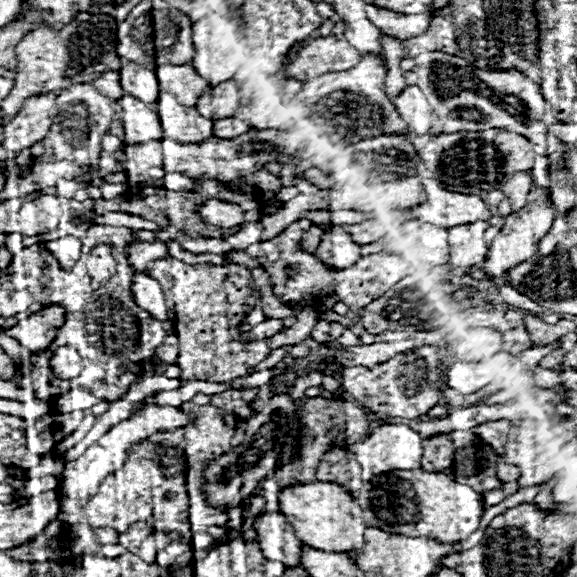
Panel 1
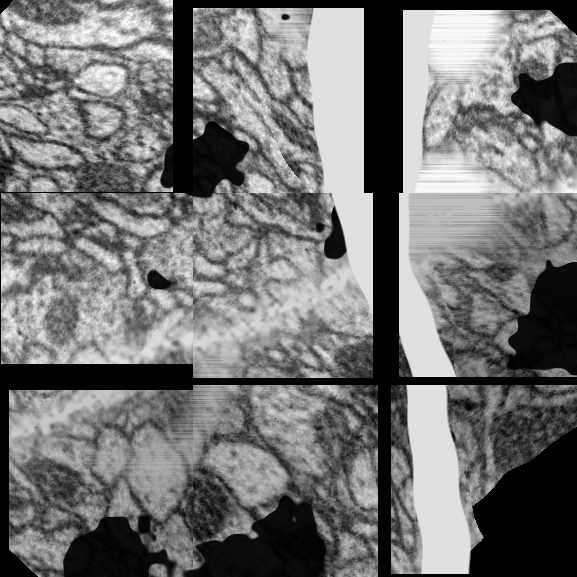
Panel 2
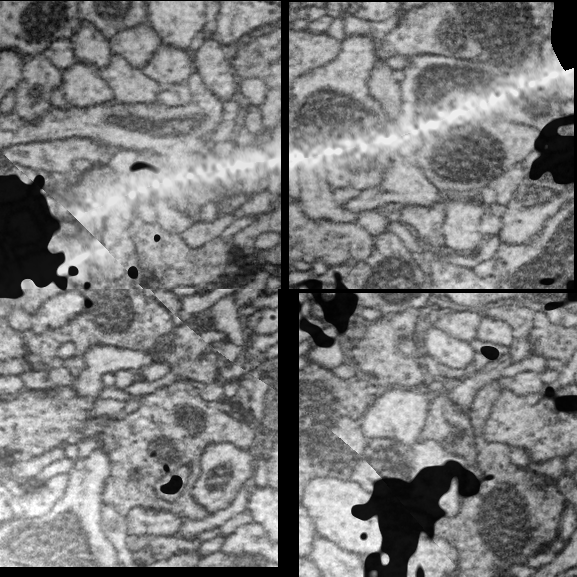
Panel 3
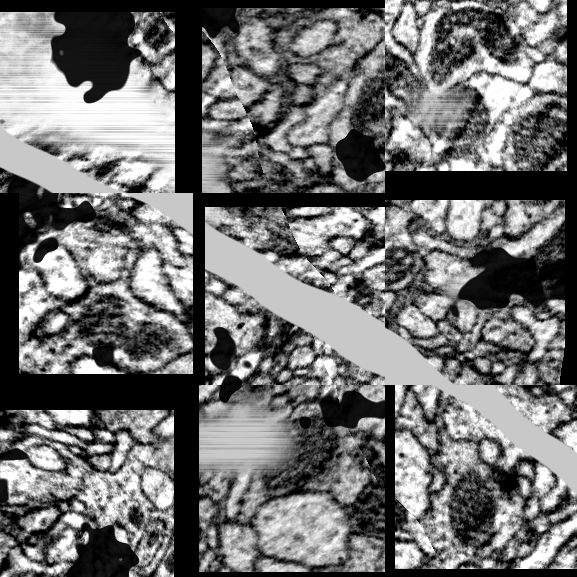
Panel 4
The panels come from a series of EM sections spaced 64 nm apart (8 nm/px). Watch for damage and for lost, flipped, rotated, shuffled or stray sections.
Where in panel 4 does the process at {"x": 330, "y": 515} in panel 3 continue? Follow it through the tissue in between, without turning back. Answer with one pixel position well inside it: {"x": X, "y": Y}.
{"x": 299, "y": 526}

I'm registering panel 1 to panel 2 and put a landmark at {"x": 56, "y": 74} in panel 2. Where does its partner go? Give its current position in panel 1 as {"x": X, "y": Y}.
{"x": 0, "y": 234}

